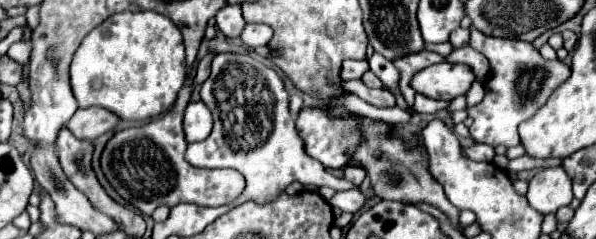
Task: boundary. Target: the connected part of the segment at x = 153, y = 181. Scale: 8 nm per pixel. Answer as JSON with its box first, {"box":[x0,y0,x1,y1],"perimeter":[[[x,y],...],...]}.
{"box":[101,82,245,214],"perimeter":[[[191,82],[183,86],[183,90],[177,96],[177,102],[169,112],[163,116],[137,126],[137,128],[127,128],[119,130],[105,146],[101,154],[101,168],[111,186],[119,192],[121,198],[125,198],[129,204],[133,204],[137,210],[143,214],[153,214],[157,206],[177,206],[181,202],[193,202],[197,206],[221,206],[233,202],[245,188],[245,178],[237,170],[207,170],[207,168],[195,168],[185,160],[185,150],[187,150],[187,140],[183,134],[183,112],[189,104],[191,98]]]}

